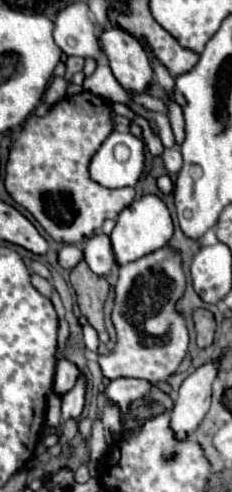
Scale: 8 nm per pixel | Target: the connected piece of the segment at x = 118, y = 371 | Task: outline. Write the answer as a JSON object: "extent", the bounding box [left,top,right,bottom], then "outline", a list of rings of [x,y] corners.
{"extent":[96,245,190,383],"outline":[[[168,245],[118,269],[114,307],[110,313],[116,329],[116,343],[110,353],[96,355],[96,363],[106,379],[138,377],[152,383],[162,383],[176,373],[190,343],[186,319],[176,307],[176,303],[184,297],[184,291],[186,273],[182,269],[182,257]]]}

